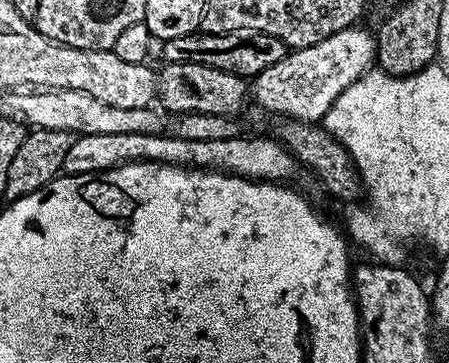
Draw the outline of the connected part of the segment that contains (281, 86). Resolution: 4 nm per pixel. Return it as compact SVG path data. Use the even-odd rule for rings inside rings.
M360 27L343 28L338 34L330 34L330 38L322 38L322 42L314 42L314 46L289 51L274 66L266 66L254 77L250 88L254 104L256 100L258 107L273 112L276 118L323 121L338 94L373 67L378 40Z

